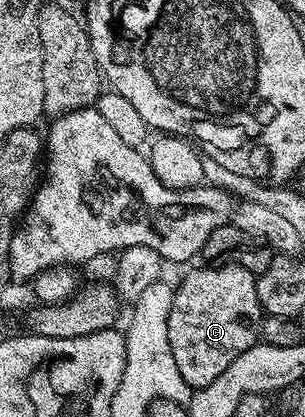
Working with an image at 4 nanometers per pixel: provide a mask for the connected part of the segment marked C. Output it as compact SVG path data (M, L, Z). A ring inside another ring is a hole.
M227 264L221 268L215 266L199 266L193 272L188 272L175 285L168 319L168 337L170 338L170 354L174 354L174 363L188 384L195 390L210 386L218 374L234 362L246 350L250 350L260 340L260 321L262 309L258 302L256 289L257 273L246 270L242 266Z

